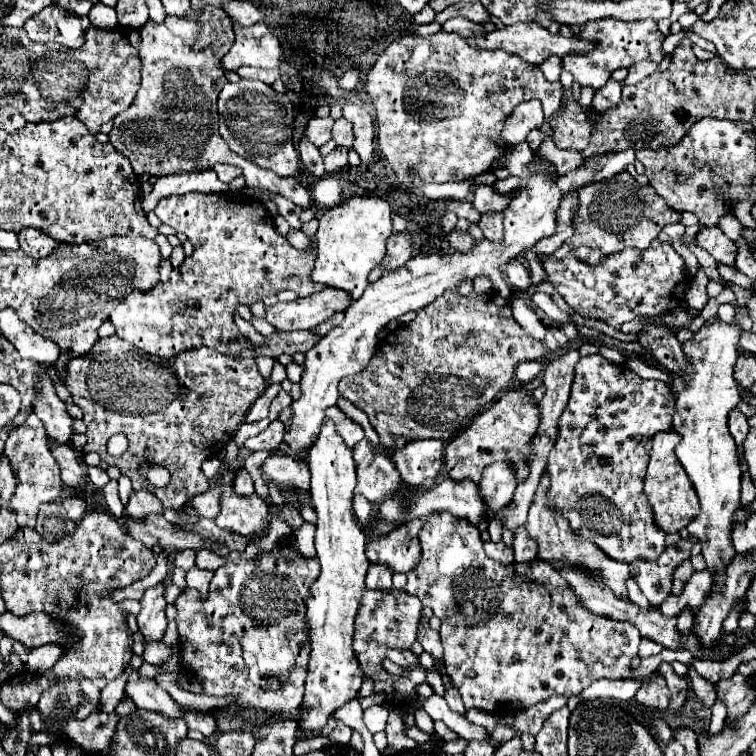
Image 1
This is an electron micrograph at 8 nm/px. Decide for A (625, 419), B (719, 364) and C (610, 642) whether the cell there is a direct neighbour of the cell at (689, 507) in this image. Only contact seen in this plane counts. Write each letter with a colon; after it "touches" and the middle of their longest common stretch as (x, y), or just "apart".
A: touches (644, 478)
B: touches (686, 475)
C: apart

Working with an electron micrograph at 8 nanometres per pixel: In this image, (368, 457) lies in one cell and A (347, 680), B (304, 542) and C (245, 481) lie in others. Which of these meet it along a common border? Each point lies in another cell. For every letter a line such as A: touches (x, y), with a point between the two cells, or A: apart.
A: touches (355, 469)
B: apart
C: apart

